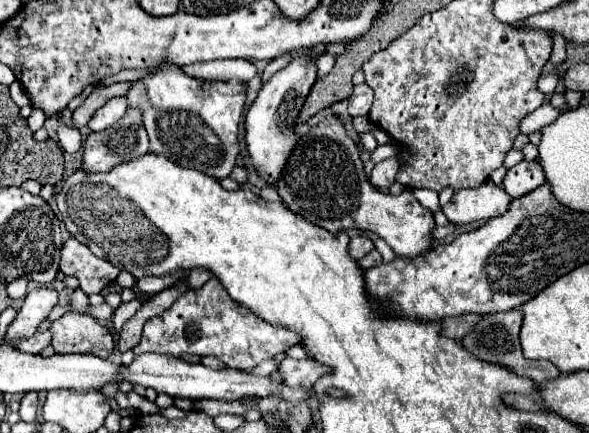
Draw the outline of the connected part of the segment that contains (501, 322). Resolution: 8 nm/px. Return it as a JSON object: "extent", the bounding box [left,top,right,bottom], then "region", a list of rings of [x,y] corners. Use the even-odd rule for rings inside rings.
{"extent":[459,309,559,381],"region":[[[519,309],[481,315],[481,321],[475,325],[475,329],[471,329],[463,339],[459,339],[459,343],[469,353],[473,353],[477,359],[487,361],[487,363],[495,363],[495,365],[501,365],[501,367],[507,367],[513,373],[517,373],[519,377],[529,377],[533,381],[545,381],[545,377],[557,377],[559,371],[555,369],[553,363],[549,363],[549,361],[531,361],[531,359],[523,357],[521,345],[519,345],[521,321],[523,321],[523,313]]]}

